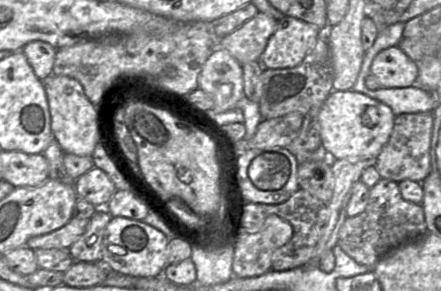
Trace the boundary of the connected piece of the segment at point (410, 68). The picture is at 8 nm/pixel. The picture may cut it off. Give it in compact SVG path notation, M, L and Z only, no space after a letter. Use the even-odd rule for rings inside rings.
M397 46L379 52L372 61L371 74L380 82L382 88L405 88L417 83L418 67Z

